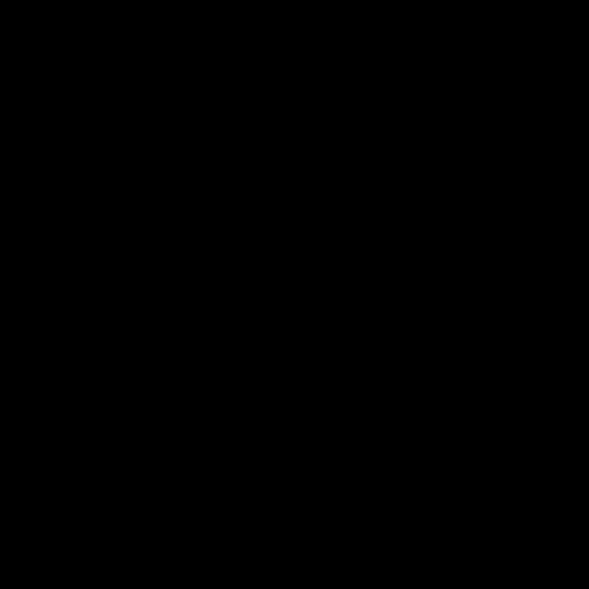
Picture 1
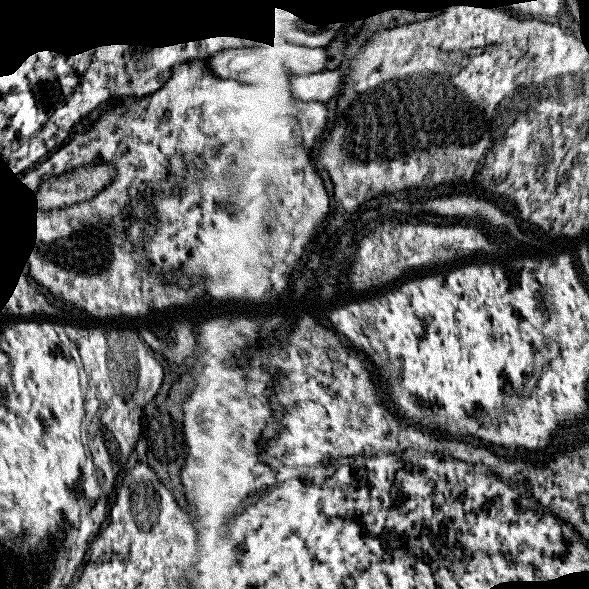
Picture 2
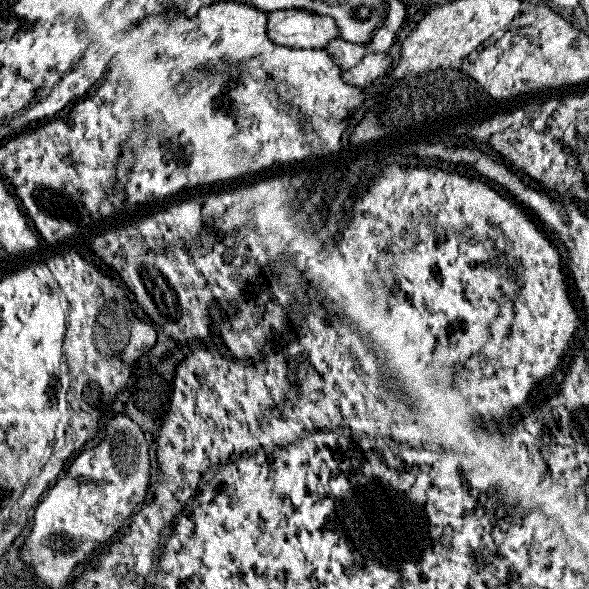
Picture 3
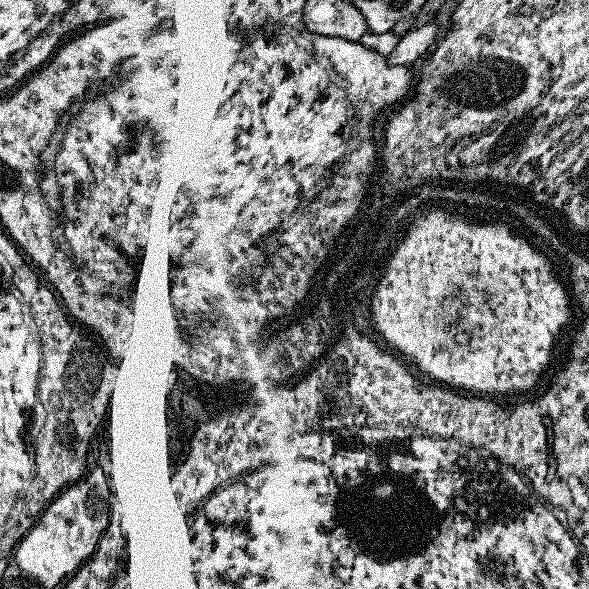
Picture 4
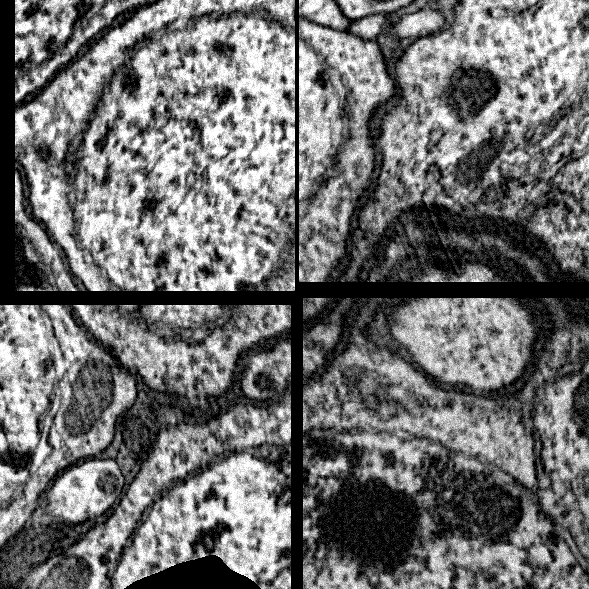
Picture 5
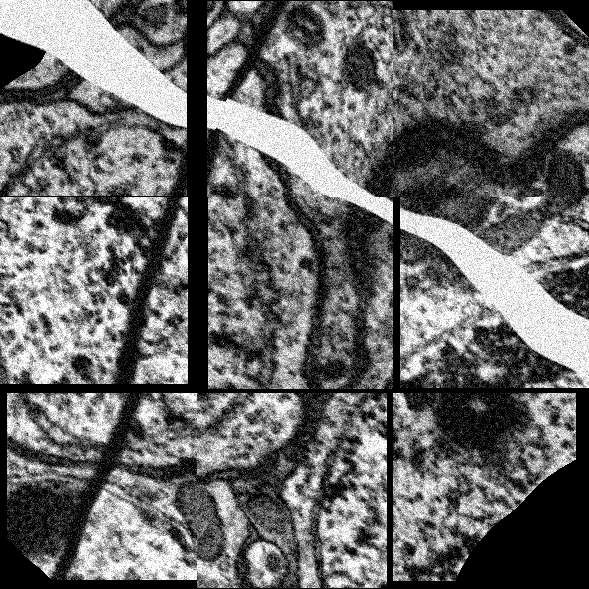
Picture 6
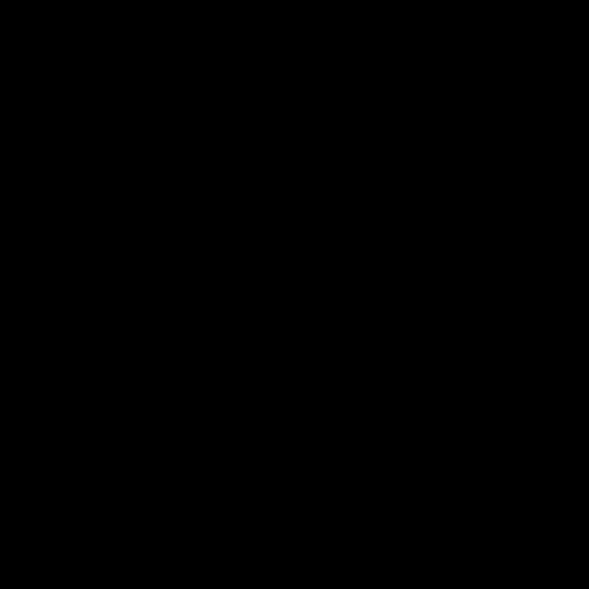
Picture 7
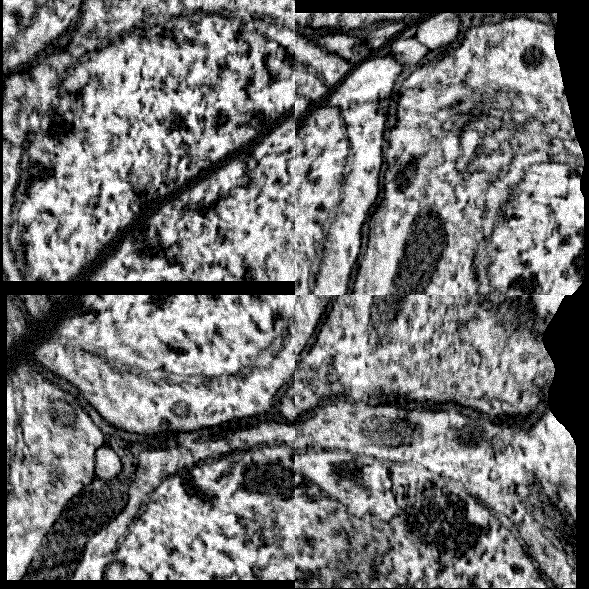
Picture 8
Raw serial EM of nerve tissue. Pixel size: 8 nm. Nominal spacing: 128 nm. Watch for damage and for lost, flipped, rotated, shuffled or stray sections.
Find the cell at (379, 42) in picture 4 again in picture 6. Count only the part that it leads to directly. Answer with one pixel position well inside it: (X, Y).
(225, 31)

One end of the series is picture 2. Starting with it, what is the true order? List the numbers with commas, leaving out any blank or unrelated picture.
2, 3, 4, 5, 6, 8

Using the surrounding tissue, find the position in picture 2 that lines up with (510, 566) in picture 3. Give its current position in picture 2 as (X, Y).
(527, 565)

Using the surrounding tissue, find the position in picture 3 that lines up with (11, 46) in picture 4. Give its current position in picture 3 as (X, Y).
(57, 59)

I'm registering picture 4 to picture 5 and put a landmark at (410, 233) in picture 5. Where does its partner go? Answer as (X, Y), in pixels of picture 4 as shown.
(422, 228)

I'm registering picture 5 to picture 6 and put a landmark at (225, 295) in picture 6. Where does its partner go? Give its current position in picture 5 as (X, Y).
(265, 255)

